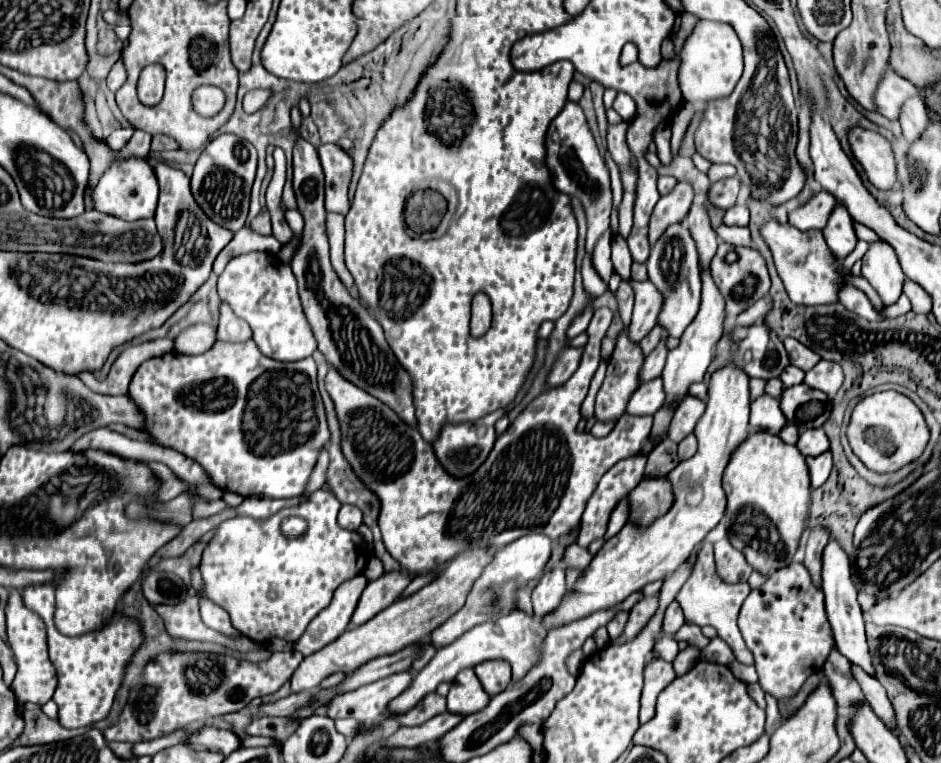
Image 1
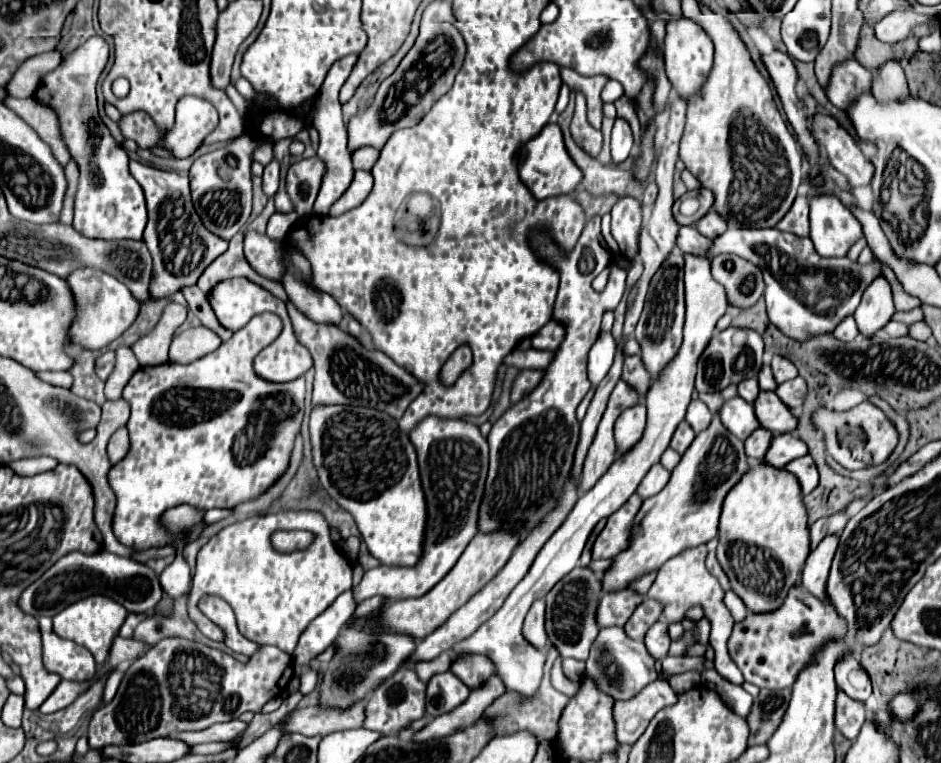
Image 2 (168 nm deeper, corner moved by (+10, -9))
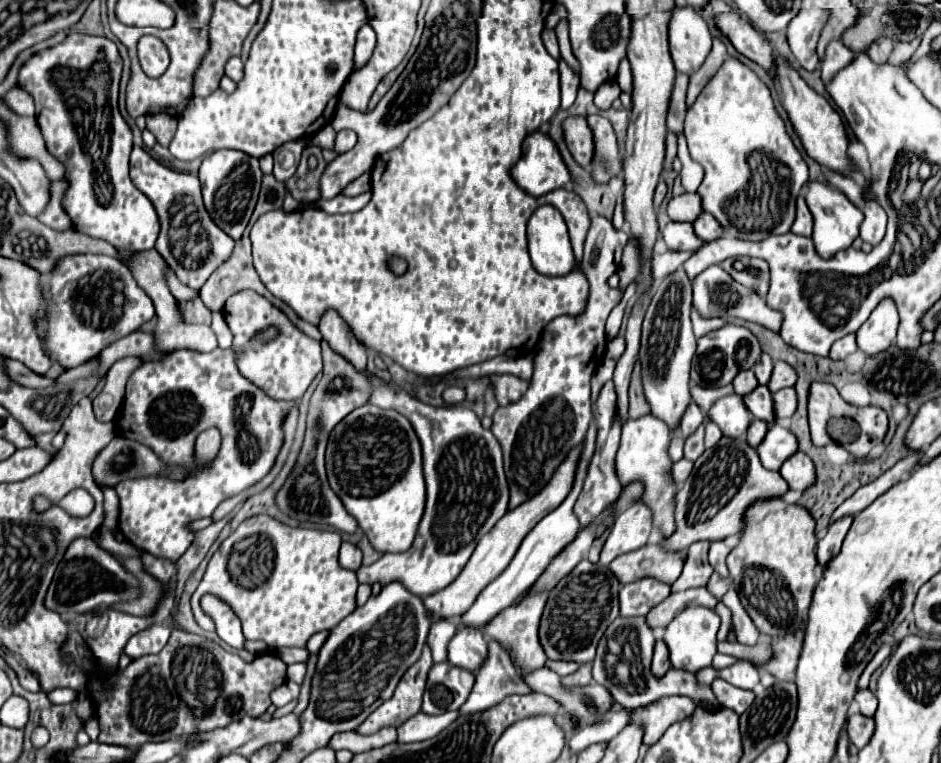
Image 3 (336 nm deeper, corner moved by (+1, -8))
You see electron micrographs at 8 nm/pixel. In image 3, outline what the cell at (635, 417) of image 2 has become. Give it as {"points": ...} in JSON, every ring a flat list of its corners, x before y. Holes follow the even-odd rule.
{"points":[[649,414,649,416,641,416,637,420,629,418,623,424,621,446,619,446,619,452,615,458,615,468,617,468,617,474,619,474,619,480,623,486,629,484,631,480,641,480,645,484,643,502,651,508,653,524,659,528,659,532,663,536,669,536,675,530,673,496,677,492,677,486,669,480,669,468,671,468,671,460,667,456,669,440,671,440,671,430,657,416]]}

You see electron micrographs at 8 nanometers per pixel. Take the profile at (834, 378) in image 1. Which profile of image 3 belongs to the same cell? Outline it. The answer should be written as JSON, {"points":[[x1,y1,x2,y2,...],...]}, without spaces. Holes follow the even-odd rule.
{"points":[[793,386,775,392,773,400,775,400,775,416,777,416,777,420,785,420,785,418,791,418,795,414,797,392,795,392]]}

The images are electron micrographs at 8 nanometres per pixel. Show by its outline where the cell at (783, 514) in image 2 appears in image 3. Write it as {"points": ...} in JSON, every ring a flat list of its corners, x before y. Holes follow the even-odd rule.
{"points":[[779,496,779,500,755,500,747,508,741,540,729,552,727,566,741,604,761,634,779,638,795,632,807,618,813,588,819,582,815,546,815,520,803,506,787,504]]}

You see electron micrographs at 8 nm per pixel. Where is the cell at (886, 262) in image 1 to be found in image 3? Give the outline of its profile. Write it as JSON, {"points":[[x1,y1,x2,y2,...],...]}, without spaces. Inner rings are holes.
{"points":[[891,298,881,300,875,312,871,312,871,316,859,328,857,346,867,356,887,350,897,334,897,324,899,324,899,314,897,314,895,302]]}

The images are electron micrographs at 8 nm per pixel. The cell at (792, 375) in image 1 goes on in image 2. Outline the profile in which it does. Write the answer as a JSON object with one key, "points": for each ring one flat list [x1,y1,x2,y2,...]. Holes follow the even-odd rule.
{"points":[[764,363,760,373,758,373,758,385,762,391,774,391,776,389,776,381,772,377,772,371,770,371,770,365]]}

